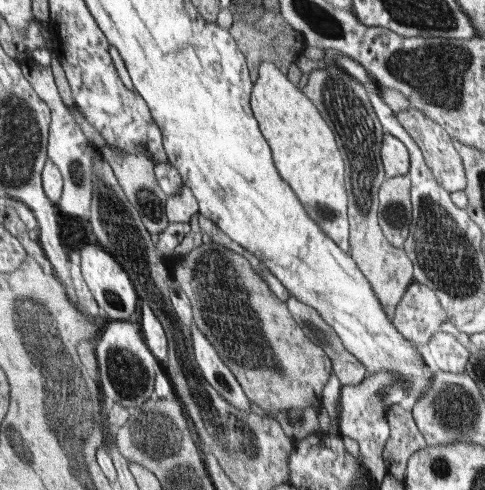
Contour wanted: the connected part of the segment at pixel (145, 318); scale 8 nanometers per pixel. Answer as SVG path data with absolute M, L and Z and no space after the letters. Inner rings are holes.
M147 303L141 305L140 311L139 327L144 341L152 355L164 364L168 357L168 340L163 325Z

